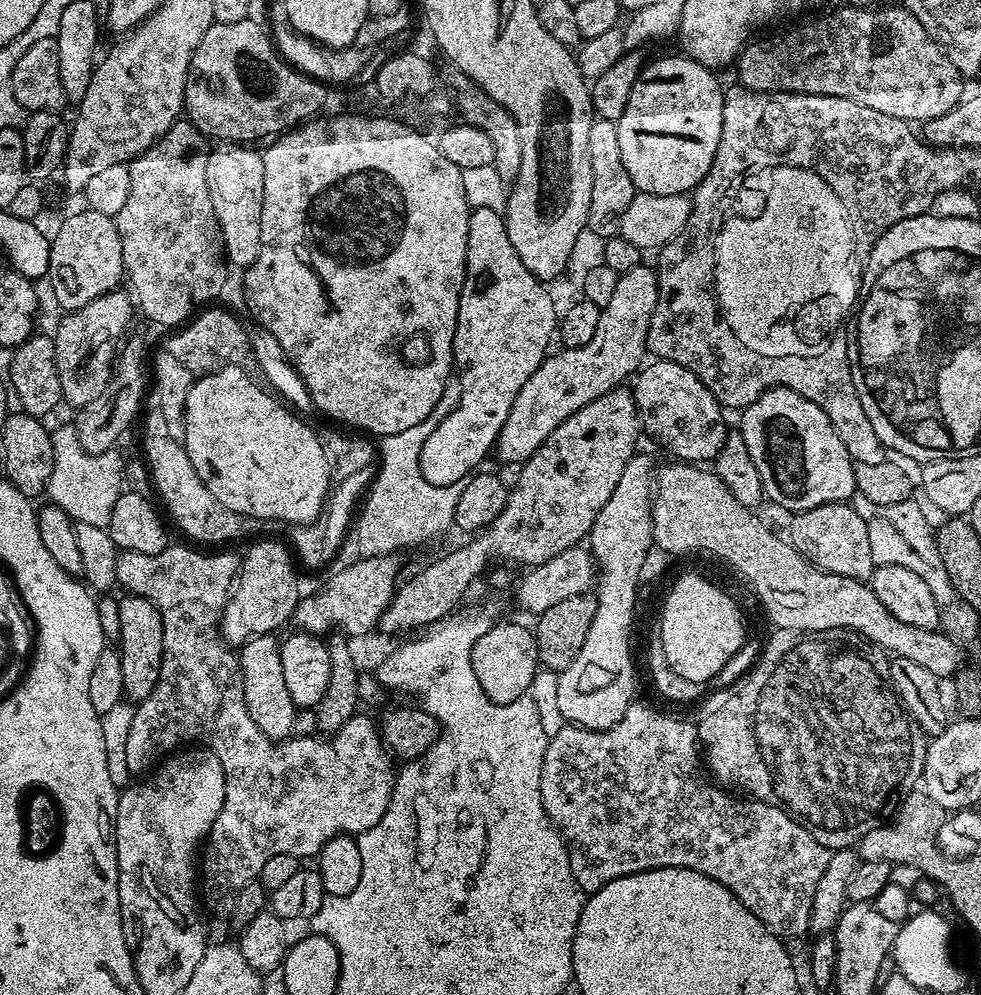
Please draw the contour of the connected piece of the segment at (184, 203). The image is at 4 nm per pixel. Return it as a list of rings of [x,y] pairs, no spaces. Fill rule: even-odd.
[[[181,118],[161,140],[134,157],[128,164],[130,198],[114,218],[118,238],[122,238],[124,274],[127,283],[132,283],[135,307],[139,315],[141,312],[167,330],[183,325],[197,310],[211,305],[230,273],[222,255],[214,202],[206,186],[204,156],[198,154],[188,160],[191,152],[199,150],[200,143],[199,130],[191,120]]]

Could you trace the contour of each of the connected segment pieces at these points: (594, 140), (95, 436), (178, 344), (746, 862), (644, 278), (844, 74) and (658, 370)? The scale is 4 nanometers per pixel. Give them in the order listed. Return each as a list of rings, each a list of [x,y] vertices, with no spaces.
[[[593,119],[590,126],[590,210],[587,231],[599,238],[620,235],[622,214],[636,197],[634,182],[622,163],[622,149],[618,147],[618,130],[615,120]]]
[[[135,334],[129,335],[123,341],[118,353],[115,369],[112,373],[112,381],[108,383],[107,390],[94,402],[87,404],[85,408],[79,409],[75,413],[74,425],[78,434],[78,441],[82,444],[82,449],[91,455],[98,455],[100,452],[115,449],[120,443],[120,435],[131,426],[137,423],[142,412],[142,405],[146,400],[146,356],[144,360],[144,340]]]
[[[205,307],[199,314],[193,315],[183,327],[169,335],[173,336],[165,344],[162,344],[163,351],[174,354],[174,358],[178,358],[178,362],[182,362],[182,366],[186,366],[186,370],[193,374],[216,372],[220,368],[225,368],[227,364],[243,365],[244,360],[253,359],[249,329],[244,329],[240,325],[240,320],[234,313],[216,307]]]
[[[640,702],[631,704],[622,719],[601,732],[565,723],[564,728],[558,730],[558,734],[550,737],[546,746],[546,754],[542,758],[542,778],[540,779],[542,806],[552,825],[560,831],[560,837],[563,838],[568,848],[570,870],[574,882],[578,882],[578,886],[586,894],[596,892],[602,886],[606,886],[606,882],[614,882],[614,878],[622,878],[655,868],[685,868],[706,874],[714,878],[714,882],[726,886],[726,890],[734,893],[738,902],[742,902],[742,906],[746,906],[746,910],[750,910],[750,914],[758,917],[774,935],[789,938],[788,936],[800,936],[803,932],[807,933],[810,906],[814,906],[814,890],[818,887],[822,873],[826,871],[826,862],[830,862],[832,852],[826,846],[822,846],[822,842],[818,842],[818,838],[814,838],[810,830],[806,830],[793,816],[788,815],[781,808],[751,798],[739,800],[738,797],[727,796],[724,792],[727,791],[713,783],[702,771],[702,752],[698,747],[695,723],[691,719],[679,720],[676,716],[667,716],[666,713],[659,712],[658,709],[651,708],[648,704],[640,704]]]
[[[642,262],[634,266],[634,270],[620,273],[614,295],[606,307],[600,310],[593,341],[582,347],[562,348],[549,355],[553,360],[560,360],[560,384],[568,384],[568,380],[576,380],[576,384],[580,384],[580,380],[588,380],[588,384],[596,384],[596,388],[591,388],[592,397],[602,398],[602,394],[621,387],[627,376],[635,377],[646,360],[648,331],[654,306],[658,306],[655,267],[647,268],[647,263]]]
[[[837,8],[837,12],[820,16],[793,32],[784,32],[769,40],[753,39],[745,44],[734,64],[740,79],[737,81],[751,92],[801,92],[850,98],[850,102],[859,102],[861,106],[870,106],[870,110],[909,122],[942,118],[942,114],[954,110],[965,99],[965,77],[907,8]]]
[[[653,359],[639,369],[634,383],[636,409],[640,411],[640,423],[647,435],[649,432],[666,451],[673,452],[677,461],[715,461],[730,428],[724,425],[725,409],[697,376],[669,360]]]

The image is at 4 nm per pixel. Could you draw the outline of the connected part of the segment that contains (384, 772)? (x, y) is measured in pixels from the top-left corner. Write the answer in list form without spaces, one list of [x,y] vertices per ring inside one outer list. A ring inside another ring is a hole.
[[[169,543],[168,547],[162,549],[158,554],[120,552],[116,558],[118,562],[118,570],[116,571],[117,585],[121,589],[124,587],[124,590],[127,590],[129,593],[145,596],[147,600],[152,600],[158,610],[158,614],[162,614],[162,670],[158,674],[158,686],[154,686],[150,698],[141,700],[135,705],[134,722],[130,722],[130,735],[126,738],[126,764],[129,773],[136,774],[136,772],[144,771],[144,773],[147,773],[153,766],[161,763],[162,755],[160,756],[160,752],[168,754],[173,750],[179,749],[181,746],[192,746],[195,744],[207,748],[209,752],[216,755],[218,762],[222,762],[224,781],[226,782],[226,798],[222,802],[222,810],[218,810],[218,818],[214,822],[214,826],[208,831],[208,839],[202,845],[202,880],[204,876],[202,904],[205,909],[208,907],[214,915],[224,918],[232,910],[238,892],[247,883],[250,883],[251,880],[259,877],[262,866],[274,854],[290,854],[297,858],[305,858],[304,856],[316,858],[319,857],[322,846],[326,846],[326,842],[330,842],[330,838],[345,834],[359,834],[370,830],[374,826],[378,826],[382,814],[386,814],[386,810],[392,801],[392,791],[396,785],[397,769],[395,767],[392,768],[394,757],[386,747],[386,741],[378,727],[377,721],[375,719],[371,720],[370,717],[363,716],[363,714],[352,716],[340,730],[329,735],[327,738],[317,734],[315,736],[292,736],[287,740],[272,740],[266,734],[262,734],[262,730],[258,730],[258,725],[254,722],[254,718],[250,718],[250,710],[246,710],[246,698],[242,690],[242,670],[240,669],[239,655],[229,645],[224,643],[220,634],[220,619],[224,613],[225,606],[228,604],[228,598],[234,591],[234,585],[240,571],[241,557],[239,555],[235,556],[232,552],[220,552],[224,550],[201,550],[199,547],[189,546],[187,543],[184,544]]]

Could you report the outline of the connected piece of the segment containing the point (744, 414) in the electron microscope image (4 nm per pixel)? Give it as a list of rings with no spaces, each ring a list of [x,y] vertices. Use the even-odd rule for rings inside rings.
[[[775,386],[768,388],[758,399],[739,413],[738,431],[746,438],[746,450],[750,450],[750,458],[754,458],[754,466],[758,466],[758,478],[762,478],[765,497],[773,500],[788,514],[814,510],[823,504],[848,502],[857,495],[854,482],[856,464],[852,455],[842,446],[842,438],[834,430],[819,406],[804,398],[790,388]]]

